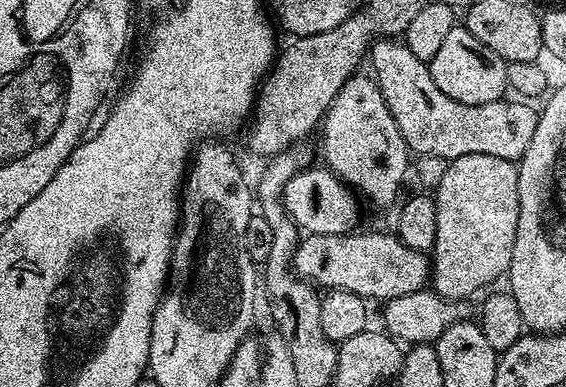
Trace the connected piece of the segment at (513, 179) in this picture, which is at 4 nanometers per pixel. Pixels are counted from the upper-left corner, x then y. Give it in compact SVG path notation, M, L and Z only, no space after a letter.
M483 153L452 159L435 187L436 238L431 251L431 286L437 294L464 301L508 273L518 231L518 165Z

